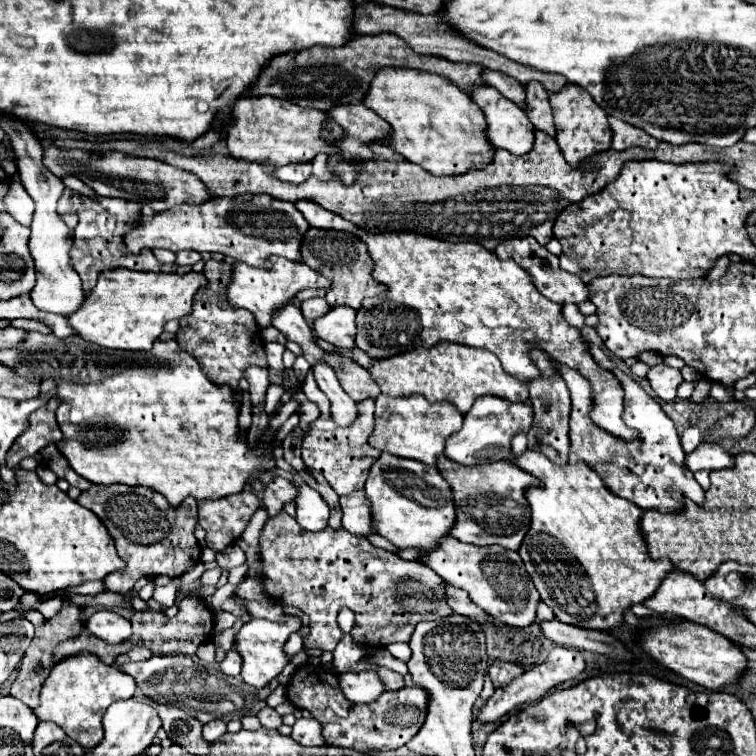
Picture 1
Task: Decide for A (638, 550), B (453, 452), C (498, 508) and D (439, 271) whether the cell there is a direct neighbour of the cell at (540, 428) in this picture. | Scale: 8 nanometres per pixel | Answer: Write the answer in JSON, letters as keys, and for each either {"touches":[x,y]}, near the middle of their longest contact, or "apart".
{"A":{"touches":[547,456]},"B":{"touches":[532,415]},"C":"apart","D":{"touches":[533,361]}}

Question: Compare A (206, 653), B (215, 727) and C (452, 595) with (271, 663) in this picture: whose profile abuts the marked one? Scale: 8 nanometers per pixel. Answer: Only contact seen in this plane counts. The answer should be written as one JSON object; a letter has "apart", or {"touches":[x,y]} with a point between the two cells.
{"A":"apart","B":"apart","C":"apart"}

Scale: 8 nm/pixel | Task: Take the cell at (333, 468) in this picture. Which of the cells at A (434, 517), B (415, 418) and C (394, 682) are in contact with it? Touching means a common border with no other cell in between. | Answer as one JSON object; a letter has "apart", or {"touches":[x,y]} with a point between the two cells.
{"A":{"touches":[369,470]},"B":{"touches":[372,429]},"C":"apart"}

